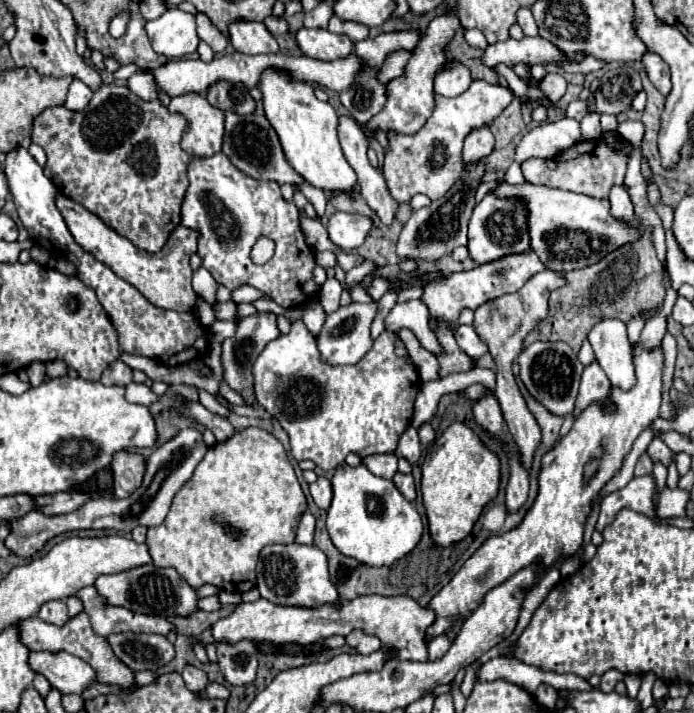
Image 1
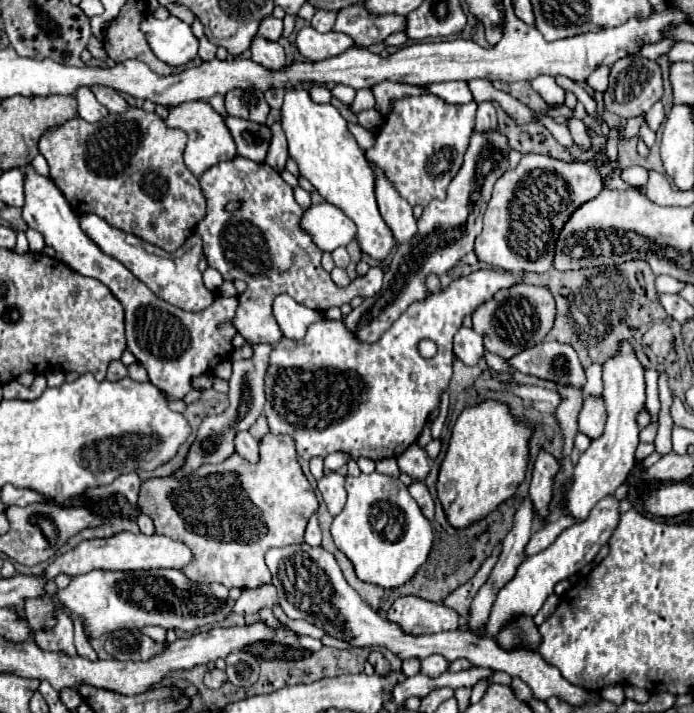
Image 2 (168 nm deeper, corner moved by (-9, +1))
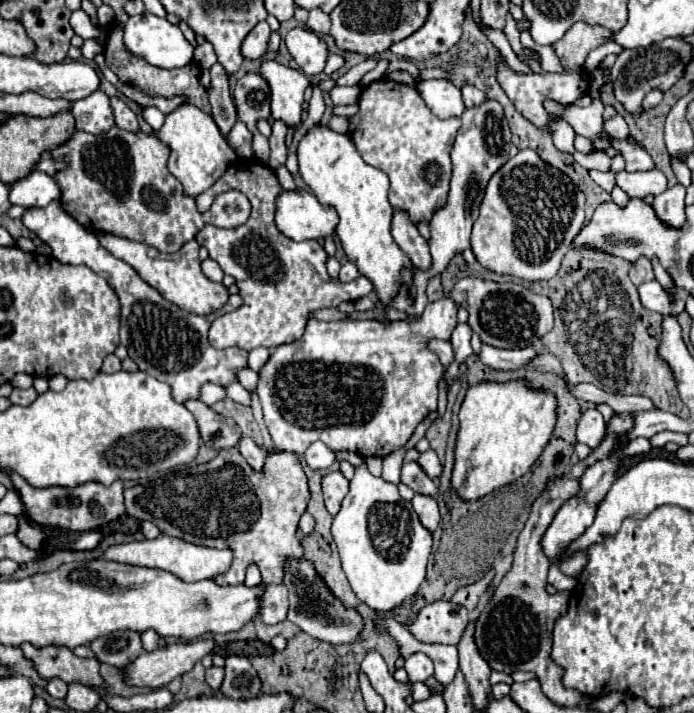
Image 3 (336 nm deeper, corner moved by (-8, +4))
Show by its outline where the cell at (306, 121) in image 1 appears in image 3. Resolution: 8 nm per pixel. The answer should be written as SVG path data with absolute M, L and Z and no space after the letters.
M316 123L312 129L306 131L296 147L296 155L300 175L304 183L312 189L316 199L324 205L332 205L338 211L340 223L336 227L336 235L348 259L356 263L360 273L374 283L378 301L382 307L386 307L388 301L398 293L400 269L404 265L412 265L390 233L392 205L388 203L386 173L364 163L348 135L336 133L322 123Z

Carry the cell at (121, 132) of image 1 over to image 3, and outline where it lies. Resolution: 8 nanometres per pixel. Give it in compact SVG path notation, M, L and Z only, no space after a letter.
M114 125L112 129L100 135L76 131L66 143L50 149L46 155L52 159L62 159L66 163L66 169L56 171L52 177L62 189L60 203L70 217L74 217L88 231L104 231L104 233L120 235L132 241L152 245L162 253L178 251L184 243L194 239L204 225L238 227L250 215L250 201L240 191L226 191L224 195L218 195L212 207L206 213L200 213L194 197L186 195L182 183L168 171L170 147L162 143L154 131L148 135L144 131L126 131L120 129L118 125Z

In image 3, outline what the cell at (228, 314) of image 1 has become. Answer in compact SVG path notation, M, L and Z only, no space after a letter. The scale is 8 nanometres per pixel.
M50 201L42 209L40 207L26 209L26 213L22 215L22 223L52 249L52 257L56 257L60 263L86 265L110 283L122 305L122 317L120 317L122 345L128 349L130 359L136 361L140 371L172 387L172 397L178 403L184 403L188 399L198 399L200 385L206 381L212 381L222 387L230 385L232 381L236 381L234 375L236 369L246 367L246 351L238 347L214 349L206 339L208 327L216 317L242 305L240 295L230 295L226 305L220 307L218 311L212 311L210 315L192 315L186 313L184 309L178 311L174 303L166 301L156 289L152 289L146 281L142 281L140 275L128 263L106 251L98 243L92 231L82 227L74 217L70 217L62 209L60 201Z

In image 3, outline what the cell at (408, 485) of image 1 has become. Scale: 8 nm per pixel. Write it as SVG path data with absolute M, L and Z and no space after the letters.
M416 493L414 499L412 499L412 507L414 511L418 513L422 525L428 529L428 531L434 531L440 523L440 513L438 513L438 503L434 497L430 495L420 495Z

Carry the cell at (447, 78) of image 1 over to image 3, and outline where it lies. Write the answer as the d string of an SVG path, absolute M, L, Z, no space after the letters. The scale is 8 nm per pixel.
M430 79L422 81L418 87L418 93L426 101L426 105L440 117L448 119L452 115L462 115L464 113L464 101L460 89L446 81L446 79Z

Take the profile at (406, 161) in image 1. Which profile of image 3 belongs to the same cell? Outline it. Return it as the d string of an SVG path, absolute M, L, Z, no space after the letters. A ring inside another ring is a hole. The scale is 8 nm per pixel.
M378 81L362 89L360 109L350 117L350 131L362 159L384 171L390 179L390 205L408 211L414 223L430 221L432 213L440 209L448 195L452 175L450 149L460 129L460 117L436 117L420 93L404 83ZM354 123L354 131L352 131Z

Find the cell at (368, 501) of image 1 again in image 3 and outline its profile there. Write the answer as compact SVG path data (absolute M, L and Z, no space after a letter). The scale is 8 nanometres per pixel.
M366 465L356 469L342 509L334 517L332 535L344 573L360 601L376 611L388 611L410 599L426 575L432 533L420 523L412 503L402 499L394 483L374 477Z

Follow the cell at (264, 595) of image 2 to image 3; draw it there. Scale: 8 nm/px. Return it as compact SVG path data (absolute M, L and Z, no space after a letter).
M262 585L262 595L258 597L260 601L260 611L258 611L258 619L264 621L266 625L276 625L286 621L286 613L288 613L288 591L284 589L284 585Z

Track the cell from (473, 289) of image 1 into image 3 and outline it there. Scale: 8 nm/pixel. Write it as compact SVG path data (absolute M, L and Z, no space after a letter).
M442 297L428 303L424 313L416 319L400 321L318 321L310 319L304 335L298 341L278 345L272 349L268 363L258 373L258 389L264 409L264 421L272 435L276 449L286 449L302 455L310 443L322 441L332 451L354 451L362 457L390 455L406 445L416 425L438 405L438 383L444 367L434 351L428 349L430 339L448 341L456 327L458 303Z

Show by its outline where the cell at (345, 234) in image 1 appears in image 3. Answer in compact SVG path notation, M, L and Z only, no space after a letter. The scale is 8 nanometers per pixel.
M284 191L276 203L278 229L294 239L324 239L336 233L338 213L330 205L320 205L314 193Z

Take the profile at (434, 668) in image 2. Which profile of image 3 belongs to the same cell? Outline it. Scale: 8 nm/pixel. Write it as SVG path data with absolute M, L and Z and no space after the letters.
M414 653L406 659L404 669L408 671L410 681L426 681L434 675L434 663L428 655L424 653Z

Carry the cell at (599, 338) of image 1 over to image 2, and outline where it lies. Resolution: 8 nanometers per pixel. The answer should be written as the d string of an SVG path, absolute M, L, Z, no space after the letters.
M623 342L619 354L603 364L603 400L609 414L605 432L581 454L571 478L571 486L563 496L563 514L575 518L577 522L585 520L601 498L613 494L625 482L635 464L635 448L639 444L637 414L645 408L645 376L643 366L635 358L629 342Z

